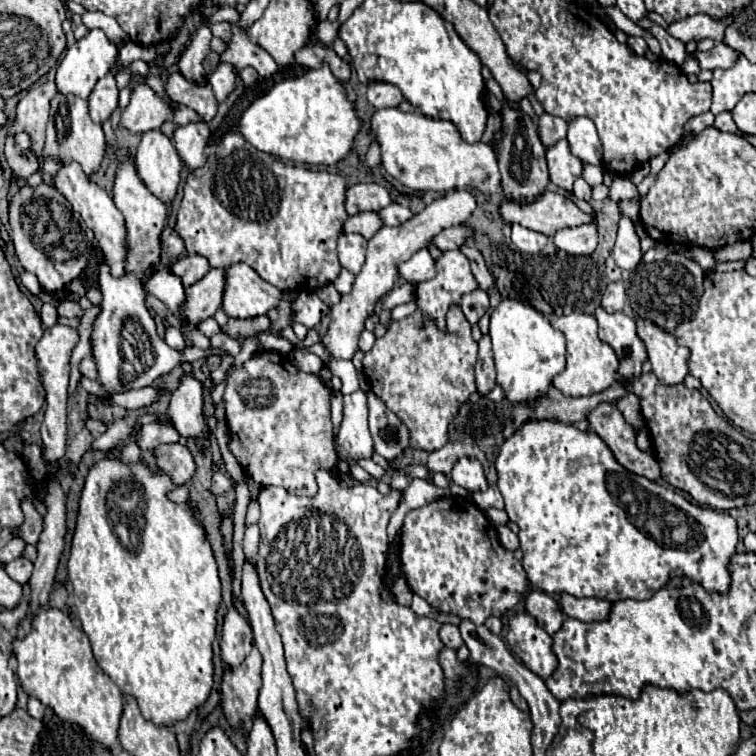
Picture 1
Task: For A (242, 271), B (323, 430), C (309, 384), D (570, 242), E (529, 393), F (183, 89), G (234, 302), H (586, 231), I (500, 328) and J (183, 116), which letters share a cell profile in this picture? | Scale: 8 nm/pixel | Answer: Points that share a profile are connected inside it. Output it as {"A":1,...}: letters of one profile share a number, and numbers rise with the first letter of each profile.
{"A":1,"B":2,"C":2,"D":3,"E":4,"F":5,"G":1,"H":3,"I":4,"J":6}

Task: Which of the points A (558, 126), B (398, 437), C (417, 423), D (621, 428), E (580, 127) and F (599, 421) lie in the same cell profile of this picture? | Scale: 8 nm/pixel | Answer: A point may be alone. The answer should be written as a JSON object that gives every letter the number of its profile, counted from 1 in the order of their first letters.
{"A":1,"B":2,"C":3,"D":4,"E":5,"F":4}

